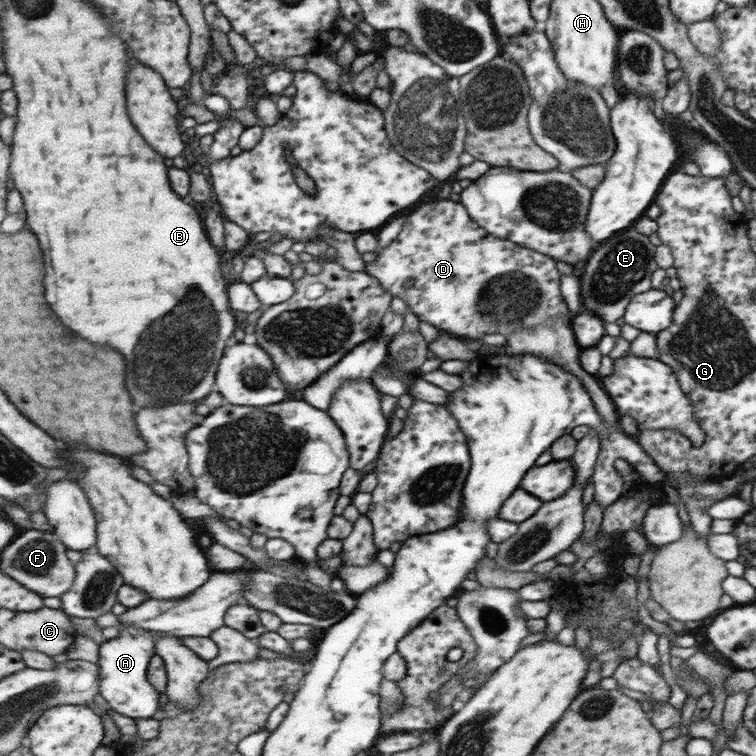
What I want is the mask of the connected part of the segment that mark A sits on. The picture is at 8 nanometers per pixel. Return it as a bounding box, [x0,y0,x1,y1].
[99,624,159,719]

